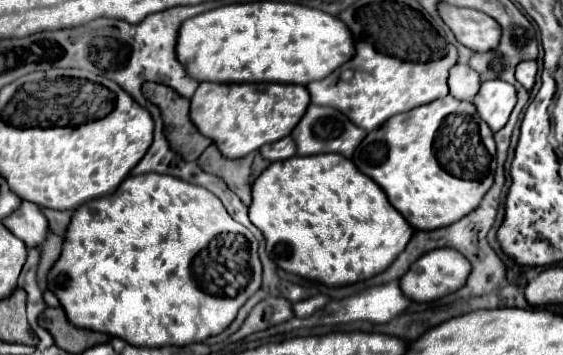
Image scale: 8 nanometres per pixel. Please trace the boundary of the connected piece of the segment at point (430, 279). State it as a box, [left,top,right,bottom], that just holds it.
[401,249,471,301]

